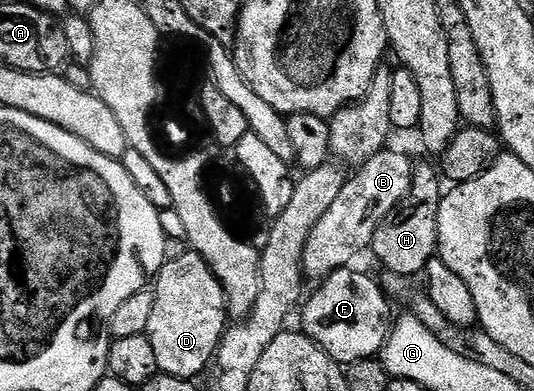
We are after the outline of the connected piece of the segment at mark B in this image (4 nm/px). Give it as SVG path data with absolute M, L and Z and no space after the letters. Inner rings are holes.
M385 150L374 154L365 164L359 165L356 172L347 177L342 186L342 194L318 218L318 226L310 234L304 251L302 271L309 281L319 282L339 268L349 267L359 252L367 253L372 239L383 220L406 198L412 185L414 160L404 152Z

